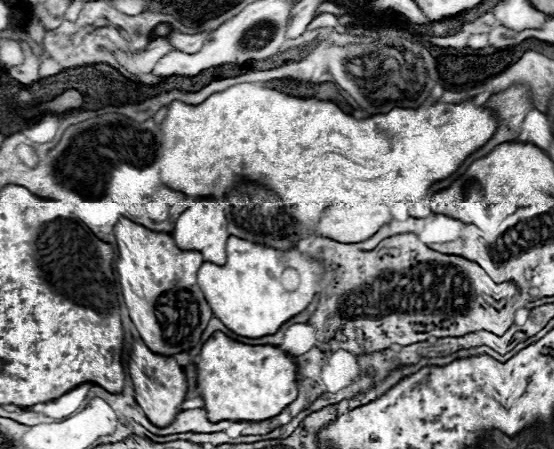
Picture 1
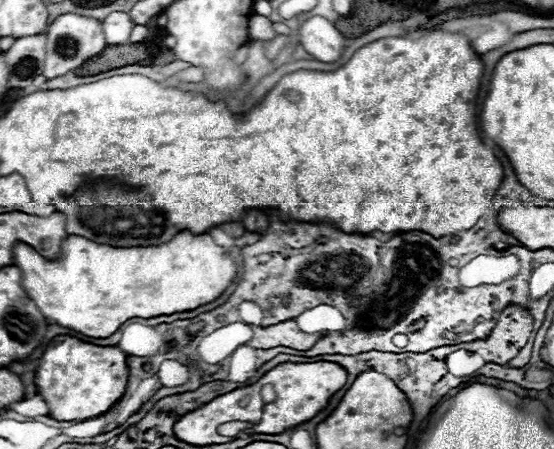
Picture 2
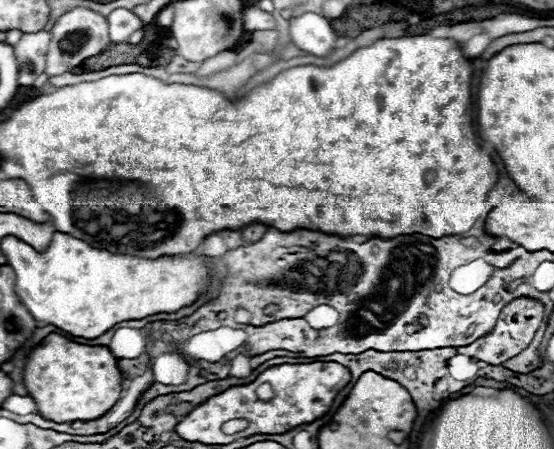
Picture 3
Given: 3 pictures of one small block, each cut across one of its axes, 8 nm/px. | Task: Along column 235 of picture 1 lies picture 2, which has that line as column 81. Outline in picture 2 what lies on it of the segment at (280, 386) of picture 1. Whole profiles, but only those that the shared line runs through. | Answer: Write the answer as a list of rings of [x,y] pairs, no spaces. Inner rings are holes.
[[[56,336],[48,344],[36,368],[36,386],[42,398],[48,402],[52,418],[88,420],[104,414],[122,398],[126,392],[128,376],[128,354],[118,346],[100,348],[72,336]]]

